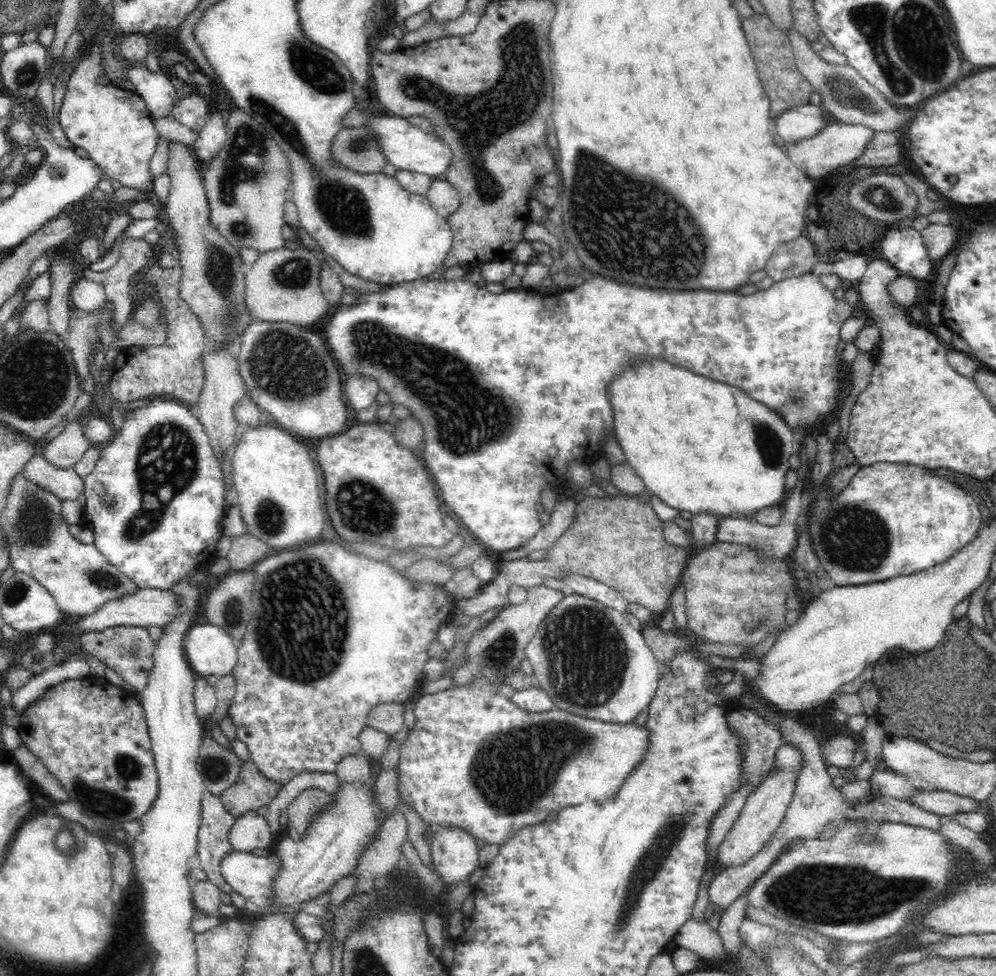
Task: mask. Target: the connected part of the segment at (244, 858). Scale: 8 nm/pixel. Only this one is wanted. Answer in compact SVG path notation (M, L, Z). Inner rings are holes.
M234 852L222 858L220 873L232 890L252 900L254 906L266 908L270 902L270 884L278 874L278 861L272 857Z

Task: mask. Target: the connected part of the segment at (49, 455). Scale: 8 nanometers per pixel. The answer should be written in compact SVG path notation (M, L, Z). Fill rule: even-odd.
M81 415L70 422L59 436L54 438L50 446L40 449L46 462L60 470L73 468L74 464L82 458L82 455L91 446L82 431Z

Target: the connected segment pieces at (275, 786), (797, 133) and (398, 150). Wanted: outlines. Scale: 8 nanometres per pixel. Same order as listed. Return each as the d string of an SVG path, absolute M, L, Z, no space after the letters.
M251 761L241 764L238 781L221 797L222 807L234 819L267 806L280 792L280 783L266 779Z
M803 103L802 106L792 106L776 115L771 120L772 131L777 132L786 143L802 142L818 134L828 119L822 107Z
M374 116L372 120L374 138L380 145L380 151L384 153L387 162L400 170L425 174L432 180L444 179L446 168L450 166L450 147L444 141L432 133L428 133L412 126L405 118L398 116Z

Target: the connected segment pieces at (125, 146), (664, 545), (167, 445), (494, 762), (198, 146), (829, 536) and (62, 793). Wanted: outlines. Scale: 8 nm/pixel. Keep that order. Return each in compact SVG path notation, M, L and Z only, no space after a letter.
M93 40L80 54L67 82L64 100L58 112L58 122L66 138L101 168L109 180L118 180L123 187L137 188L140 196L152 194L150 160L156 152L158 131L145 102L135 93L116 84L97 83L102 75L102 51Z
M614 496L610 500L602 498L586 498L582 504L576 503L576 522L570 530L566 530L560 538L548 550L548 554L540 561L540 568L519 568L516 562L498 563L498 570L491 583L483 585L474 598L462 599L455 603L455 616L462 612L467 618L480 617L484 612L497 606L504 606L508 596L509 586L521 586L528 590L530 586L542 585L544 578L557 578L560 580L564 575L580 575L593 578L612 590L618 591L626 602L641 604L644 608L662 614L668 609L668 603L674 590L674 584L682 578L687 568L687 562L692 554L674 544L670 544L663 535L658 516L650 507L649 503L638 502L634 496Z
M156 398L150 400L148 406L144 408L138 408L134 412L134 418L132 420L126 420L122 424L122 430L120 430L120 436L116 436L114 440L111 440L110 444L104 448L104 454L101 454L97 460L94 470L87 474L83 478L84 493L86 497L86 504L82 517L83 525L92 531L93 534L93 545L101 551L102 556L112 566L117 566L118 571L122 572L130 581L138 585L139 588L156 588L167 590L172 583L178 582L184 575L188 574L192 567L198 564L200 556L205 557L206 552L211 552L216 555L216 544L221 537L220 524L222 517L225 515L227 509L226 495L224 492L227 491L226 484L224 483L224 476L220 468L220 463L214 455L212 445L209 443L209 439L205 434L204 428L199 420L196 420L196 416L190 414L190 410L186 408L186 405L177 400L164 400L164 398Z
M476 675L471 682L464 683L463 686L456 686L455 688L445 689L442 691L438 691L433 694L421 694L419 699L416 699L414 704L414 709L412 710L415 716L415 725L411 731L407 734L407 738L404 743L401 744L400 747L400 756L399 756L399 765L398 768L398 781L400 781L400 799L404 801L404 803L408 803L408 805L412 805L414 809L416 809L416 815L422 819L422 822L429 826L460 826L462 830L468 830L470 835L474 836L474 839L482 840L485 844L496 844L499 847L502 844L505 844L510 837L514 837L518 830L524 828L525 826L540 824L546 820L549 820L551 817L554 817L559 813L560 810L570 806L582 805L583 803L588 803L589 801L602 802L603 800L612 800L618 795L618 792L623 788L623 783L627 780L627 775L631 774L631 771L635 770L635 767L638 766L640 762L642 762L642 756L646 754L646 742L648 739L648 732L645 727L638 727L634 721L630 721L629 723L619 725L616 723L607 723L599 720L587 719L569 712L565 710L560 710L558 707L552 708L552 710L546 711L528 711L522 710L521 707L516 706L510 699L504 697L501 694L500 689L493 684L493 682L489 682L489 678L485 678L485 675Z
M220 110L213 112L205 122L202 130L198 132L198 138L192 145L196 158L202 160L214 160L226 144L227 122L220 115Z
M872 462L870 466L860 468L858 474L856 474L856 480L852 480L850 486L852 488L842 488L842 494L836 496L836 498L830 498L828 490L822 490L822 494L818 494L816 504L812 506L810 520L804 518L802 511L797 518L799 527L806 525L806 531L808 531L812 549L814 549L814 553L816 553L821 567L832 577L832 580L834 580L837 586L860 586L873 582L884 582L890 580L890 578L917 574L932 569L934 566L942 564L951 555L956 554L958 550L962 550L962 546L966 546L968 542L972 542L974 536L978 534L978 528L980 527L980 508L974 494L968 493L968 491L960 488L960 486L956 486L953 482L948 482L945 478L944 480L938 480L938 478L926 476L924 466L918 466L913 463Z
M22 744L12 754L18 768L34 782L34 785L38 786L42 793L48 794L48 797L56 801L69 803L69 794L62 784L46 769L46 765L30 752L30 749Z

